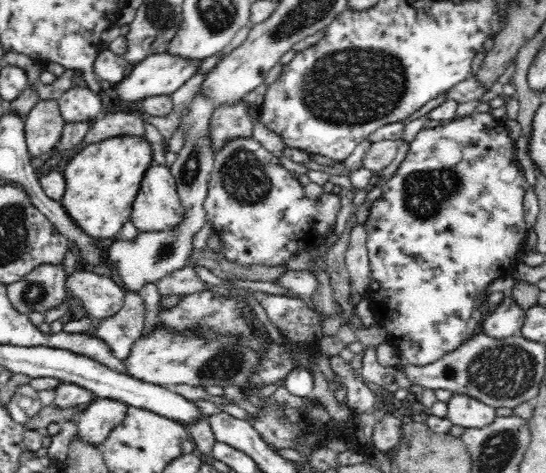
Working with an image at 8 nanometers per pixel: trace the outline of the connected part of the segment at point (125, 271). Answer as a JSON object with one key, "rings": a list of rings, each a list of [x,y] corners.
{"rings":[[[197,93],[190,105],[190,112],[181,121],[181,123],[188,125],[186,142],[178,152],[174,165],[170,166],[171,174],[176,180],[176,192],[183,209],[181,221],[172,228],[139,230],[132,240],[119,235],[114,237],[112,243],[103,249],[104,268],[127,292],[137,294],[143,287],[156,286],[157,281],[173,275],[177,269],[189,266],[189,257],[193,255],[193,249],[196,249],[195,237],[205,227],[205,223],[209,222],[204,203],[208,194],[208,181],[213,171],[215,153],[212,153],[210,141],[206,135],[213,112],[213,104]]]}

